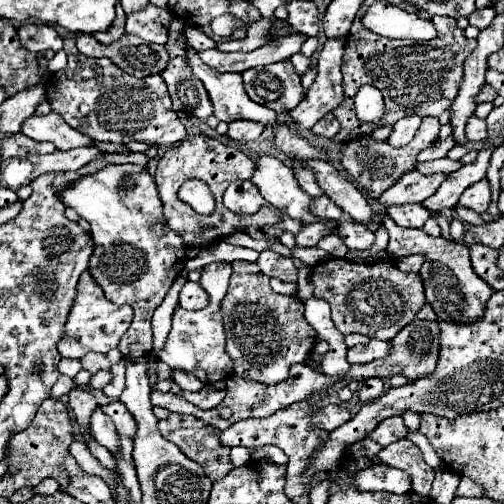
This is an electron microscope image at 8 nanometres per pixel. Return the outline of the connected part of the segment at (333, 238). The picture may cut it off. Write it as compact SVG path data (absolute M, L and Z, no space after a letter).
M329 234L329 236L325 236L323 240L321 240L321 244L317 244L317 248L321 248L321 250L325 250L327 254L331 254L331 256L335 256L335 258L345 258L345 254L347 254L347 246L345 246L345 242L337 236L337 234Z

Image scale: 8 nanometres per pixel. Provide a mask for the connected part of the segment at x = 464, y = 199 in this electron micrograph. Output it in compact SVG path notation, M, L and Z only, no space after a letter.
M487 178L471 184L459 198L461 206L467 206L479 214L483 214L487 210L489 202L491 202L491 184Z

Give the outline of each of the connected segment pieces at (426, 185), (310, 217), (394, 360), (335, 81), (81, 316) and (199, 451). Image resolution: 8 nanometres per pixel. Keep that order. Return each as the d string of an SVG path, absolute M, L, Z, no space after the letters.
M417 168L405 172L405 176L401 176L391 188L387 188L379 202L389 206L389 204L405 204L405 202L423 202L429 196L433 196L437 192L437 188L443 184L443 180L449 174L445 172L437 172L437 174L421 174Z
M261 156L251 182L257 184L261 196L279 212L299 220L301 224L323 222L319 216L309 212L313 198L301 190L293 170L285 162L273 156Z
M413 320L411 324L407 324L393 340L393 354L379 358L379 360L371 360L367 364L351 364L349 372L347 372L347 382L353 378L391 378L391 376L405 376L409 380L419 380L423 376L429 376L435 372L437 368L437 360L439 360L439 350L441 350L441 342L439 342L439 324L437 322L429 322L429 320Z
M327 38L319 52L317 78L309 88L305 100L291 110L291 118L303 128L313 128L313 124L327 112L335 110L343 102L343 52L347 38Z
M89 272L81 274L81 280L77 284L77 296L71 306L63 338L59 342L59 354L63 358L81 358L87 352L101 352L107 354L111 348L117 348L121 336L127 332L129 324L133 320L133 310L129 306L115 306L109 300L105 300L101 286L89 276Z
M171 414L169 418L159 420L157 428L159 428L159 432L161 432L163 438L167 438L173 444L177 444L179 450L187 458L191 458L193 462L197 462L213 482L225 478L229 474L229 470L233 468L233 464L229 462L229 448L225 448L223 444L217 444L219 430L213 428L213 426L209 426L209 424L205 424L203 420L199 420L195 416L189 416L189 414Z

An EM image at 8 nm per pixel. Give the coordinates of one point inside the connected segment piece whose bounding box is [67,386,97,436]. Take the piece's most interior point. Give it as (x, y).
(82, 402)

